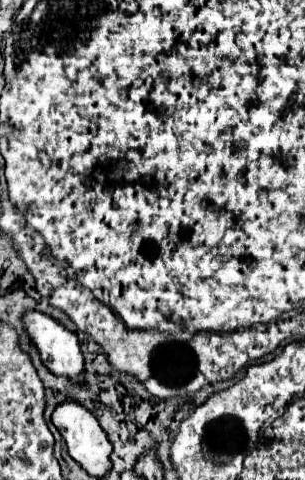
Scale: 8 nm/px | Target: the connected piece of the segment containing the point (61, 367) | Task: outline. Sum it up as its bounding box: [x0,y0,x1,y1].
[25,311,85,385]

